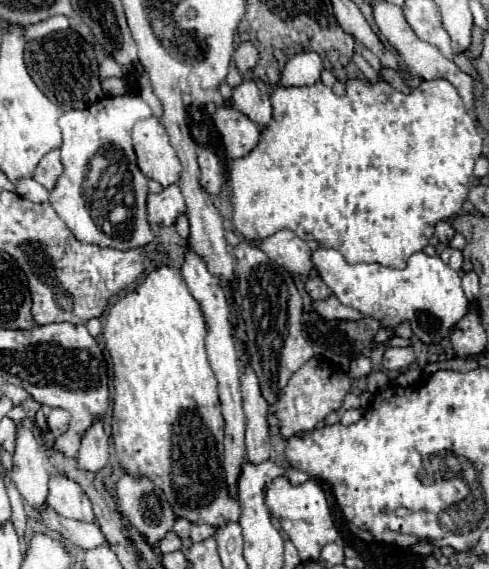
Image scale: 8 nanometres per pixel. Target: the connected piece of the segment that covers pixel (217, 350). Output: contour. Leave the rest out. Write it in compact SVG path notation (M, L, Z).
M189 251L185 255L185 263L181 267L181 277L185 279L191 295L199 301L205 323L207 323L205 349L207 349L209 365L211 365L215 379L219 383L217 389L219 389L221 413L225 419L225 463L223 463L223 467L225 467L225 475L227 475L229 493L231 493L231 497L237 497L237 479L239 479L241 465L247 461L247 453L245 453L245 413L243 413L241 391L239 391L239 351L237 351L237 343L233 341L233 325L229 323L227 297L225 297L225 291L223 291L219 279L215 279L207 271L205 263L193 251Z

